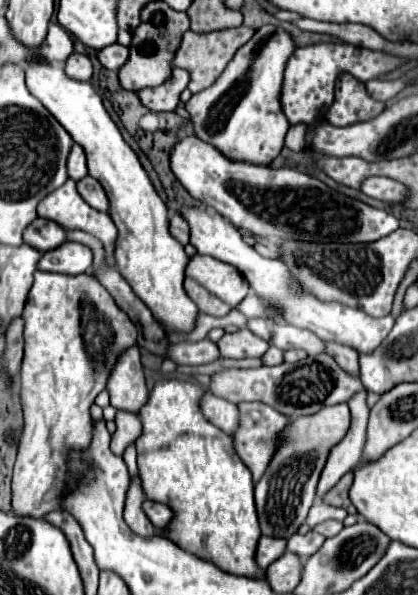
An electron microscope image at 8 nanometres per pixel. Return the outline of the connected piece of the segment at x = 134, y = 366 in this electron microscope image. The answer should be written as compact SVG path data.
M139 344L119 354L107 382L111 406L117 410L139 410L149 396L139 360Z

